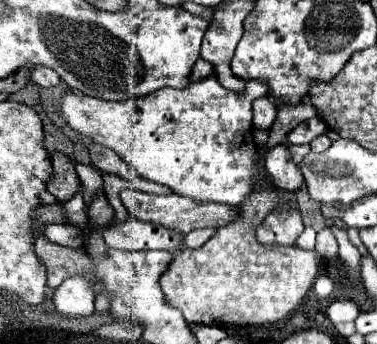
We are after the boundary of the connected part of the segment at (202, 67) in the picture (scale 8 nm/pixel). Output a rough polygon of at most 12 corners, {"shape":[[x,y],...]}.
{"shape":[[197,60],[191,70],[191,82],[199,82],[213,72],[205,60]]}

